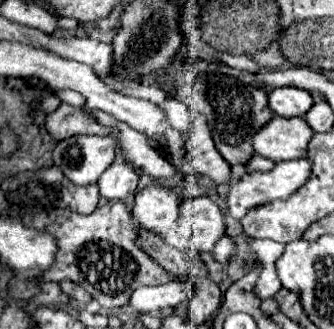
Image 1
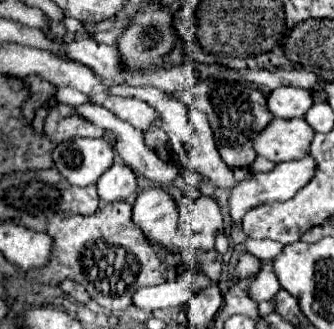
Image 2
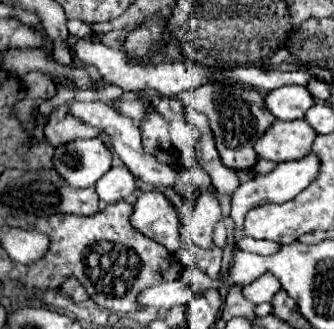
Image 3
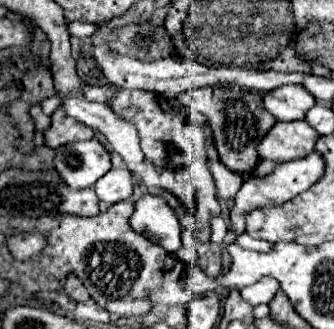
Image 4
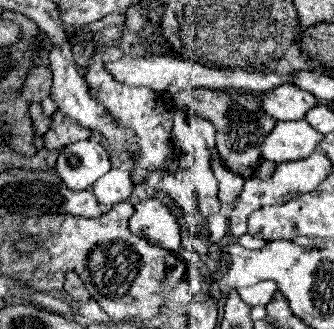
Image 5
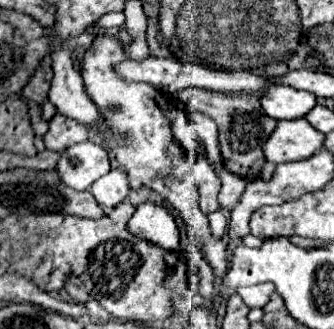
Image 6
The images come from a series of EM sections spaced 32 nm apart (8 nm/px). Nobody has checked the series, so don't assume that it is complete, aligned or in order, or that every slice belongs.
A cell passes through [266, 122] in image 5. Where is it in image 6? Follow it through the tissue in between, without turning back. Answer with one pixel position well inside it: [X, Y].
[244, 128]

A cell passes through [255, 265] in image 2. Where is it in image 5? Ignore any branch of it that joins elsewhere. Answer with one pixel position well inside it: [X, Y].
[318, 282]

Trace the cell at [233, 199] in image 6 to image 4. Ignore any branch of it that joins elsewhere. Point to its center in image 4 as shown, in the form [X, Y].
[227, 183]

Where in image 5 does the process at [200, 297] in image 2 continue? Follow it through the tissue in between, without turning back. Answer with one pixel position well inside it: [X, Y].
[204, 314]

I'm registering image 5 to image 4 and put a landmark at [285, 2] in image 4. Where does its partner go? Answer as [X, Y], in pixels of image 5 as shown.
[285, 2]

